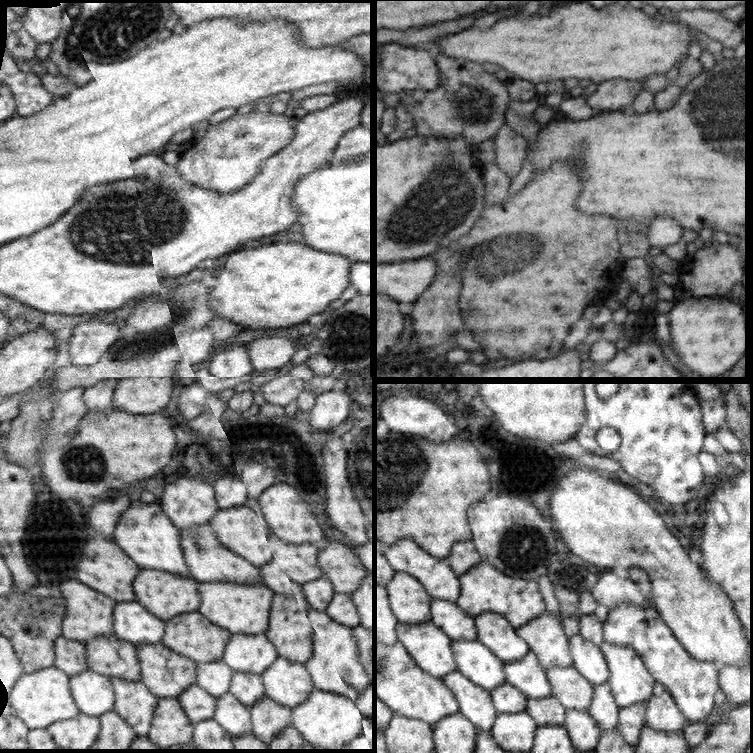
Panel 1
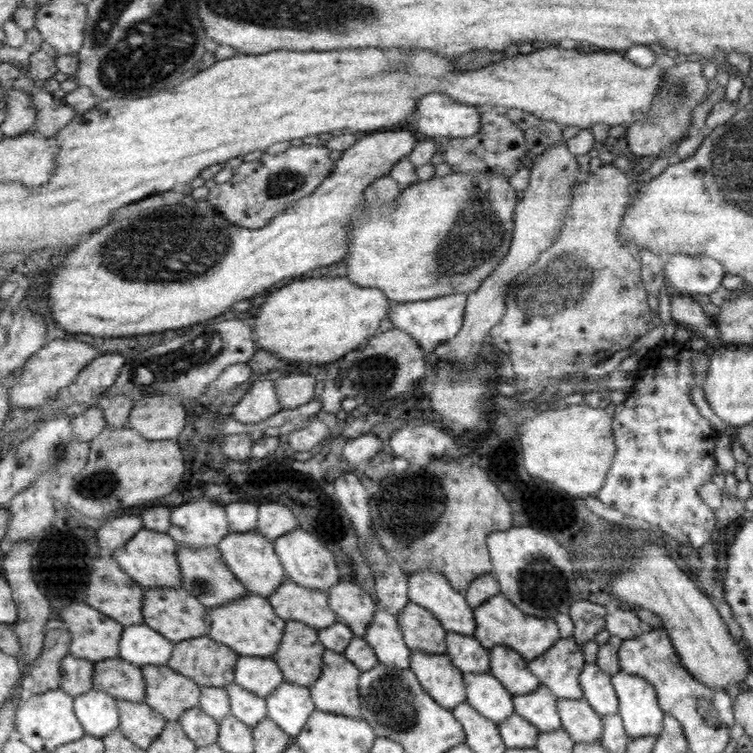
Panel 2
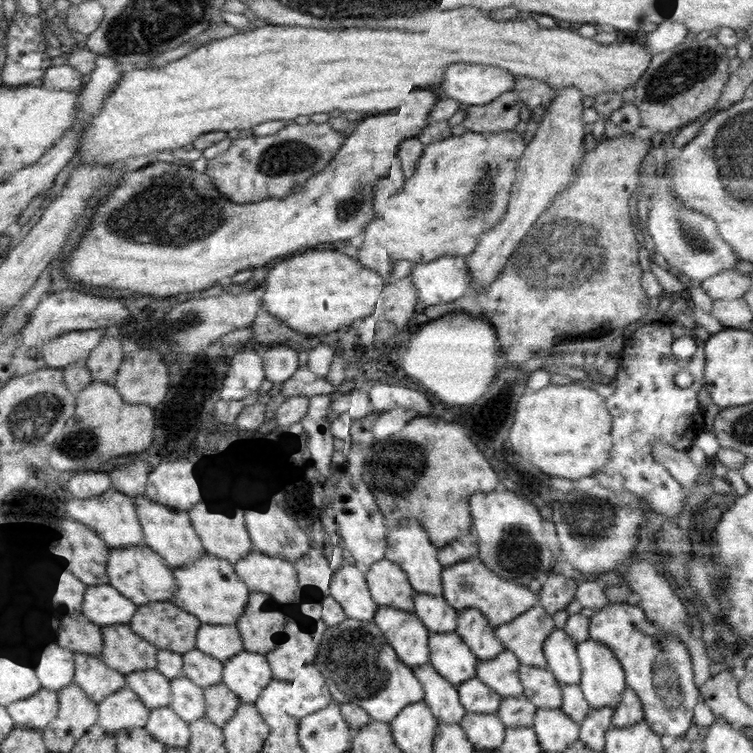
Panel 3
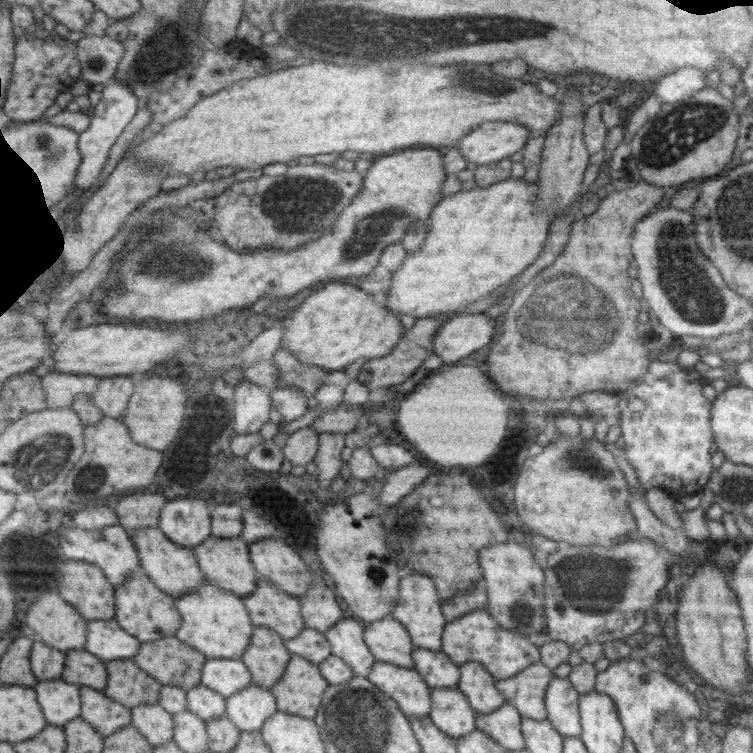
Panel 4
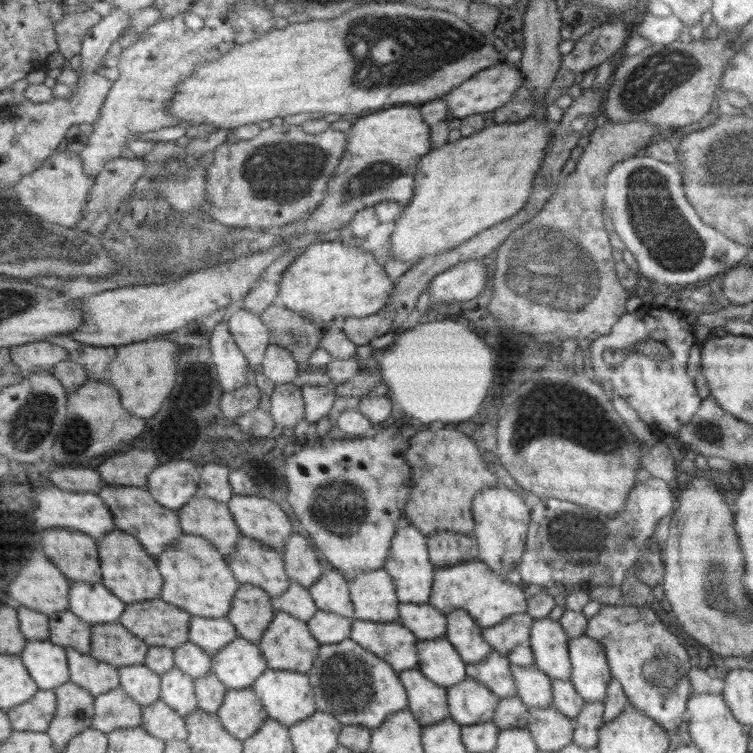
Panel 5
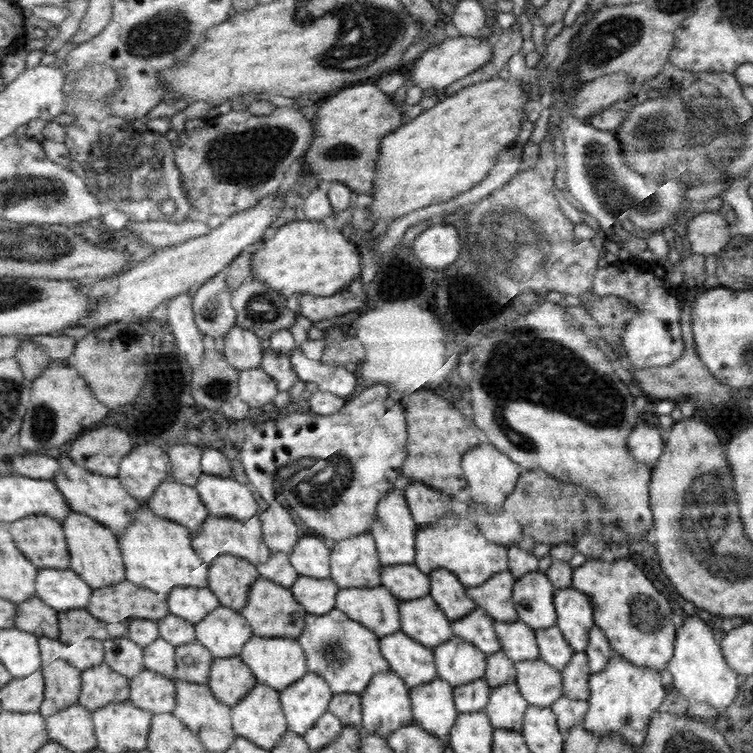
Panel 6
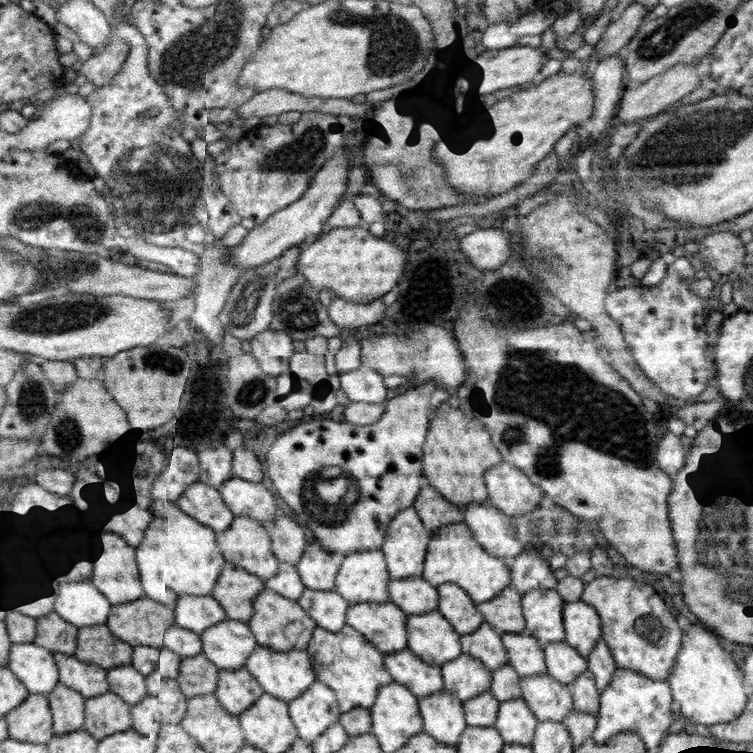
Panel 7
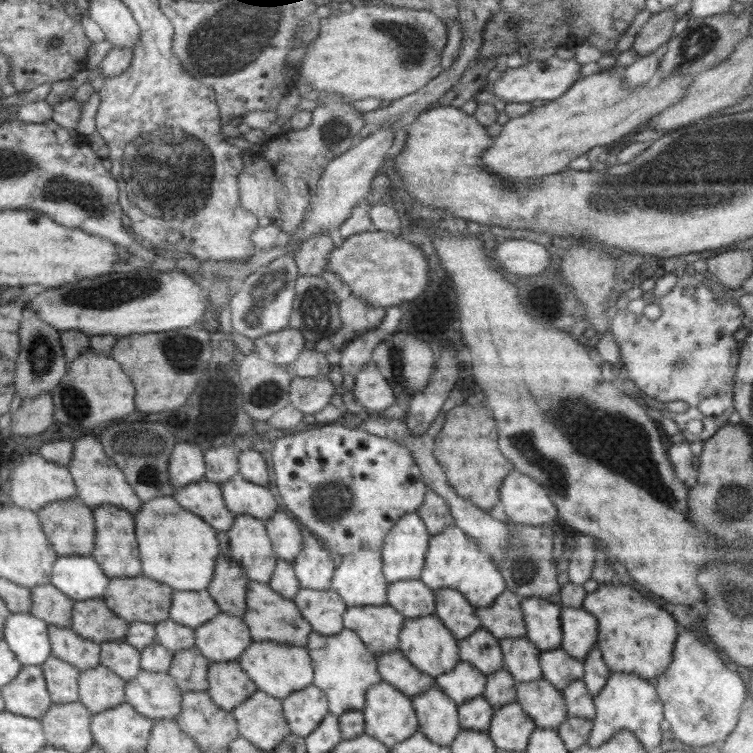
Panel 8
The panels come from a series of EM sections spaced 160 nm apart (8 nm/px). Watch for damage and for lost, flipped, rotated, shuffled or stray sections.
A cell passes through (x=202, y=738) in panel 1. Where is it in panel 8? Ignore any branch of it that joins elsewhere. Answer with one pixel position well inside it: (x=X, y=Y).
(x=154, y=694)

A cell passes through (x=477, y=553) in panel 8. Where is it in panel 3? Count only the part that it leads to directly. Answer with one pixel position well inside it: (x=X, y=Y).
(x=471, y=586)

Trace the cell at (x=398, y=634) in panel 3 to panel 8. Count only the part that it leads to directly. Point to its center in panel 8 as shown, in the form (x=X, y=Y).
(x=379, y=626)

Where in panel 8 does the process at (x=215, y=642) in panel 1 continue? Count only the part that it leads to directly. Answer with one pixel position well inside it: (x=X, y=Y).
(x=137, y=599)

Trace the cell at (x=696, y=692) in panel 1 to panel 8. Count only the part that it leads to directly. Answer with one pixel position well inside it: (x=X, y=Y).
(x=635, y=637)

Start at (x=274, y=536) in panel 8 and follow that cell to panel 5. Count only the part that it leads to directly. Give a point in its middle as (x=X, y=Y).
(x=301, y=563)

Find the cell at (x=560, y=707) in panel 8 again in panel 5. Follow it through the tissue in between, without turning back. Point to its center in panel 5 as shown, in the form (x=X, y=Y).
(x=553, y=731)

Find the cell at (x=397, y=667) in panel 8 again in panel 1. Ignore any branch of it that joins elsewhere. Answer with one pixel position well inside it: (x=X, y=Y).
(x=478, y=703)

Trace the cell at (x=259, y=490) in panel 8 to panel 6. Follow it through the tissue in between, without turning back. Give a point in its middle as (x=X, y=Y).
(x=226, y=497)

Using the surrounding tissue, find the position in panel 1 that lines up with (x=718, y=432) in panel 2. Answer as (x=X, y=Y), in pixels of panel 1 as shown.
(x=701, y=388)

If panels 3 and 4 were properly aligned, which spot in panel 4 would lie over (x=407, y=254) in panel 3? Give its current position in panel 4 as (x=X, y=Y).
(x=406, y=317)

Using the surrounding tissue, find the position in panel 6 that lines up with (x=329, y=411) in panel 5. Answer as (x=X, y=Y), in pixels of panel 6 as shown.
(x=293, y=394)

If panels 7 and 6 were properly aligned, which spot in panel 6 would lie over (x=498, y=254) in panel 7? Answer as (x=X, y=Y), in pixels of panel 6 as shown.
(x=467, y=242)

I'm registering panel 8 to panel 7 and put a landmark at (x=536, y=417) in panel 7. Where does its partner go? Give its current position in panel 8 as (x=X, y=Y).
(x=543, y=431)

